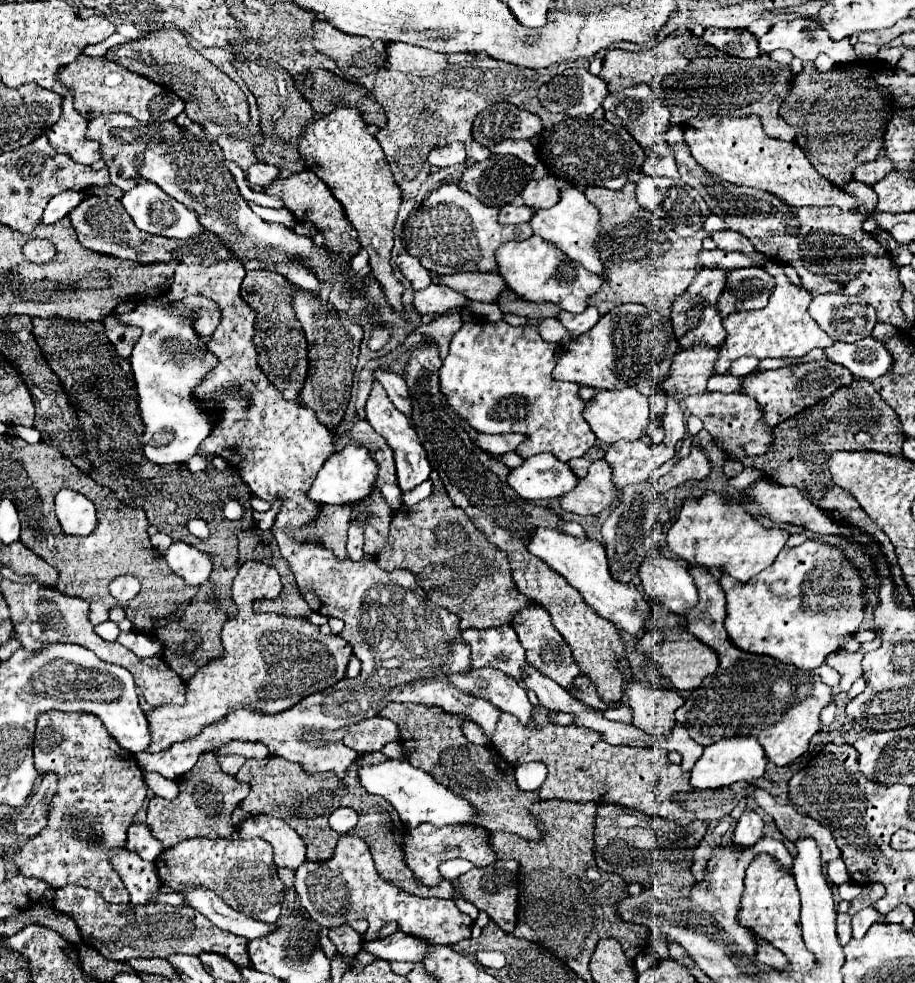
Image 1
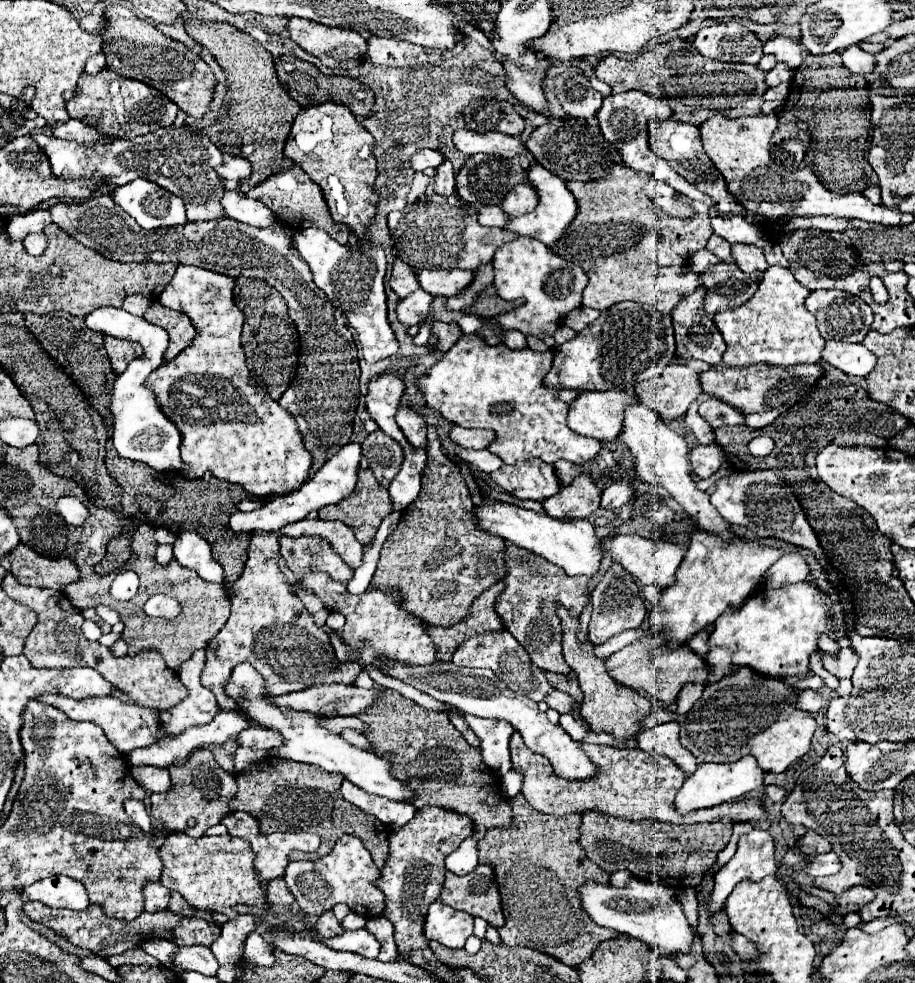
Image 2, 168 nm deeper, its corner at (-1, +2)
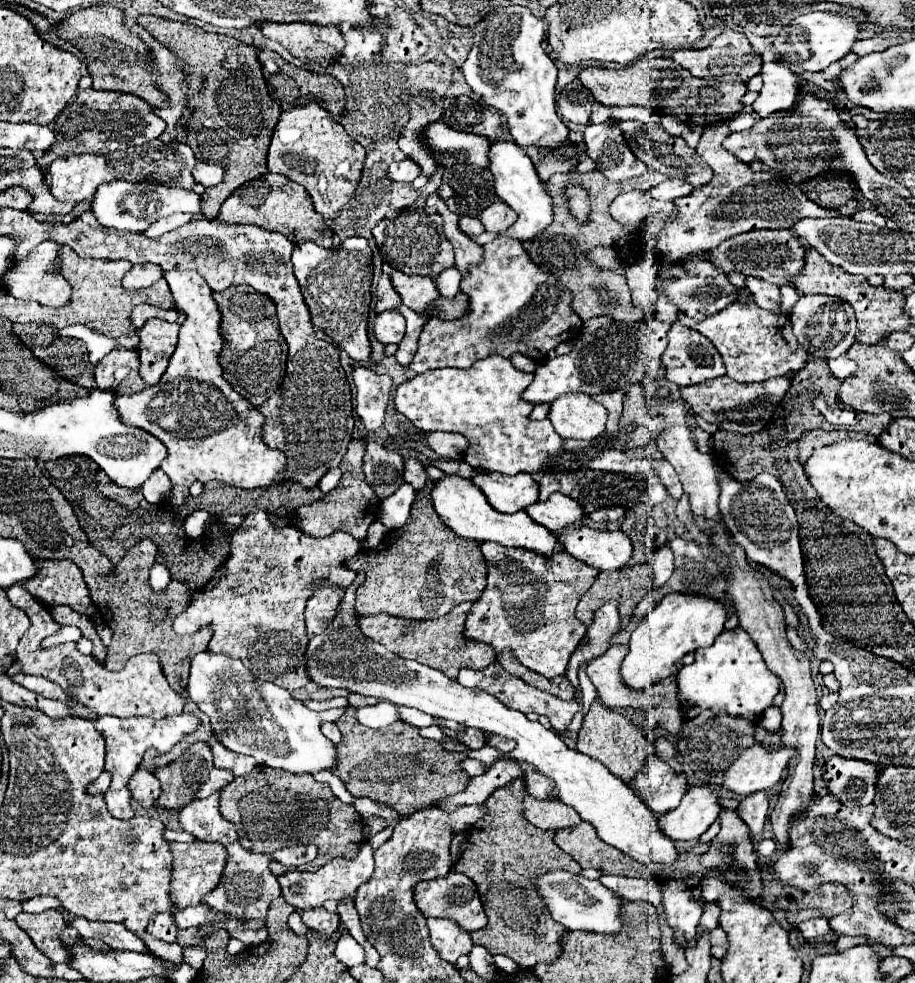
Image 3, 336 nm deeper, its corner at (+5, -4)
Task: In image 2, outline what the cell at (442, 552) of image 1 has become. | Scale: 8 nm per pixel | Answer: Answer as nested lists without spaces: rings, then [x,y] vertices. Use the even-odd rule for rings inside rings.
[[[428,426],[428,448],[426,448],[428,464],[422,474],[420,496],[404,510],[398,528],[384,542],[372,584],[376,584],[382,590],[400,588],[404,608],[408,612],[412,612],[414,616],[420,616],[428,624],[448,628],[448,626],[464,620],[464,616],[468,616],[468,608],[472,606],[472,600],[476,600],[476,596],[480,596],[492,584],[504,580],[504,576],[506,576],[506,562],[504,562],[506,542],[504,542],[504,538],[490,536],[490,532],[480,528],[480,524],[476,522],[474,502],[468,494],[466,482],[464,482],[458,466],[452,464],[442,454],[440,444],[436,440],[438,440],[436,428]]]

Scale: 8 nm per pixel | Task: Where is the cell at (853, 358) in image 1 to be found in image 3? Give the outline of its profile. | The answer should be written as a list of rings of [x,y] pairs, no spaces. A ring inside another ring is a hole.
[[[838,356],[838,358],[828,360],[828,368],[830,368],[830,372],[832,372],[836,378],[844,380],[844,378],[848,378],[848,376],[854,374],[856,362],[852,362],[848,356]]]

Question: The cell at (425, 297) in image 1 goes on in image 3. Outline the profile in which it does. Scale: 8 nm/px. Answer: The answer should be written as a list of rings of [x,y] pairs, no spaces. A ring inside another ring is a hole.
[[[386,310],[376,316],[372,334],[382,344],[398,344],[404,338],[404,330],[406,330],[406,320],[396,310],[394,312]]]

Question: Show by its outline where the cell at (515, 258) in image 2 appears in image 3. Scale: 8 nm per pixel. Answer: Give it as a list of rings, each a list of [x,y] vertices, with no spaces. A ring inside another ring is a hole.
[[[502,236],[502,238],[496,238],[494,242],[488,242],[482,250],[484,250],[484,254],[482,254],[482,262],[480,262],[480,264],[470,264],[466,276],[464,276],[462,282],[460,282],[460,290],[462,290],[464,294],[468,294],[470,310],[468,310],[462,318],[458,318],[458,320],[450,320],[450,322],[444,322],[444,320],[428,320],[428,322],[424,324],[422,334],[420,334],[420,338],[418,338],[418,350],[416,350],[414,358],[412,358],[412,362],[408,364],[408,368],[414,370],[416,374],[424,374],[424,372],[428,372],[428,370],[434,370],[434,368],[446,368],[446,366],[450,366],[450,368],[470,368],[476,360],[488,358],[488,356],[492,356],[492,354],[500,354],[500,356],[512,358],[512,354],[520,352],[520,354],[524,354],[524,356],[528,356],[528,358],[532,358],[532,360],[540,362],[540,360],[544,360],[546,354],[548,354],[550,350],[554,350],[560,342],[574,340],[576,334],[580,334],[580,330],[582,330],[582,320],[580,320],[578,314],[574,314],[574,310],[570,308],[570,300],[572,300],[572,298],[570,298],[568,288],[566,288],[556,276],[538,270],[538,268],[530,262],[530,258],[528,258],[528,254],[526,254],[522,242],[518,242],[518,240],[514,240],[514,238],[504,238],[504,236]]]

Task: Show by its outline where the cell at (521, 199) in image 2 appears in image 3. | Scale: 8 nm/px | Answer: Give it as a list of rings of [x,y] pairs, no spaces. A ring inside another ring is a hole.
[[[494,202],[482,214],[478,214],[478,220],[482,222],[486,232],[506,232],[516,222],[516,212],[506,206],[504,202]]]

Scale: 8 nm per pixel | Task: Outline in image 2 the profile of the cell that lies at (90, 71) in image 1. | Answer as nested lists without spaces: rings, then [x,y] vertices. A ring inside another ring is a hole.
[[[102,68],[96,76],[84,72],[78,80],[78,94],[66,102],[66,110],[72,118],[98,126],[106,134],[116,134],[128,138],[128,132],[134,130],[134,136],[154,132],[162,126],[170,126],[178,114],[178,106],[168,100],[156,88],[150,88],[144,82],[118,76],[116,72]]]

